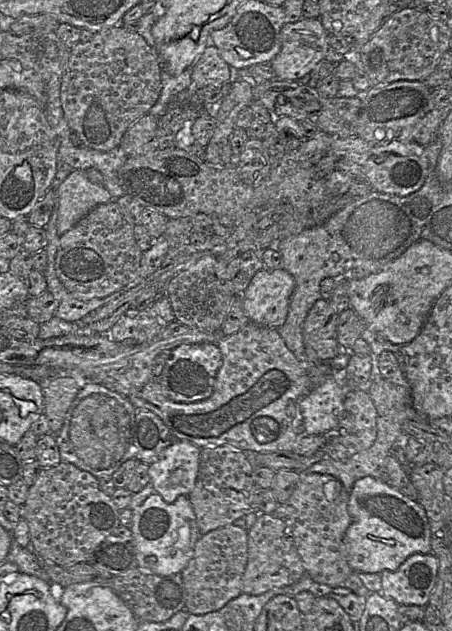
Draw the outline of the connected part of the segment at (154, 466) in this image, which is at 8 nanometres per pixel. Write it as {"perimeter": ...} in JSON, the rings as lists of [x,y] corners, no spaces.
{"perimeter":[[[178,441],[148,462],[154,493],[171,504],[178,497],[189,498],[199,481],[201,449],[190,441]]]}

